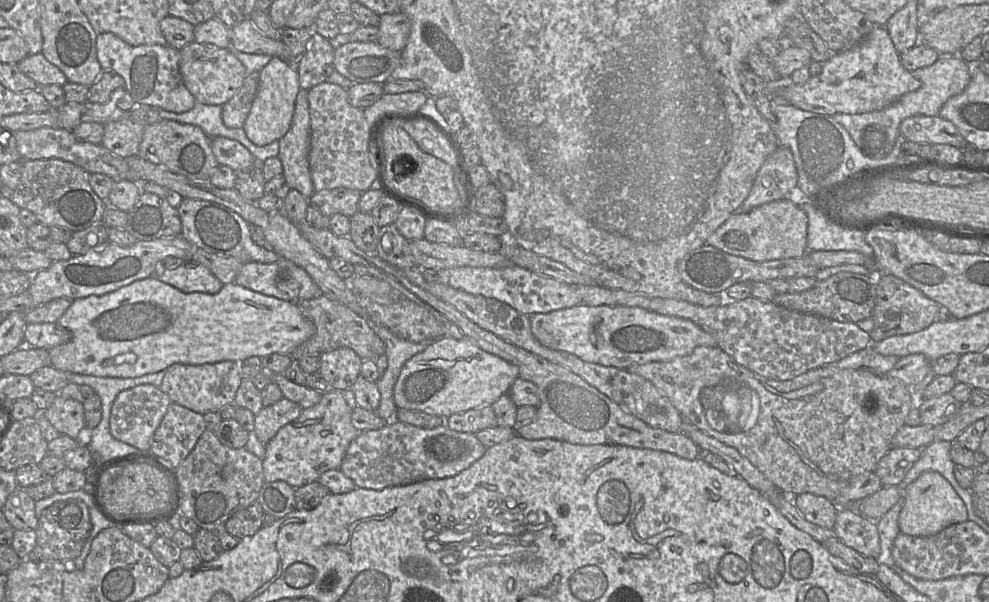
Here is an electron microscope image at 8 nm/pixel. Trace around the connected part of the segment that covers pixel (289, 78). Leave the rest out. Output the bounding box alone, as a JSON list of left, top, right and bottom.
[243,57,301,146]

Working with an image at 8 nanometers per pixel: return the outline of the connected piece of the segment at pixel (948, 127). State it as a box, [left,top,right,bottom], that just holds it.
[899,115,968,150]

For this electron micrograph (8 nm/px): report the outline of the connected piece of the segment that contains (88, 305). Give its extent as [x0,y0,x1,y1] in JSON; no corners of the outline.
[48,277,314,378]

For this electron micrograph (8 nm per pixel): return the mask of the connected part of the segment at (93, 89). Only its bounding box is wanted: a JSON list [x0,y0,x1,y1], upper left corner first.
[88,70,136,111]

